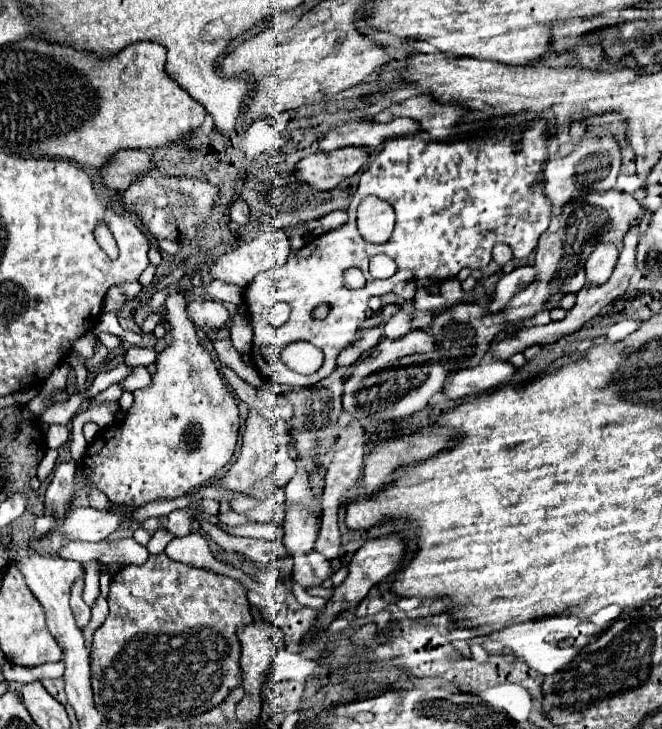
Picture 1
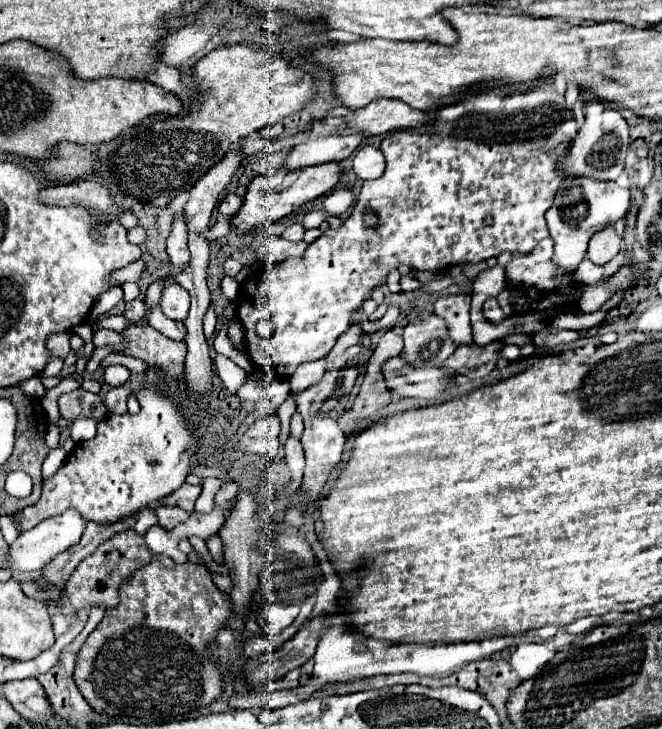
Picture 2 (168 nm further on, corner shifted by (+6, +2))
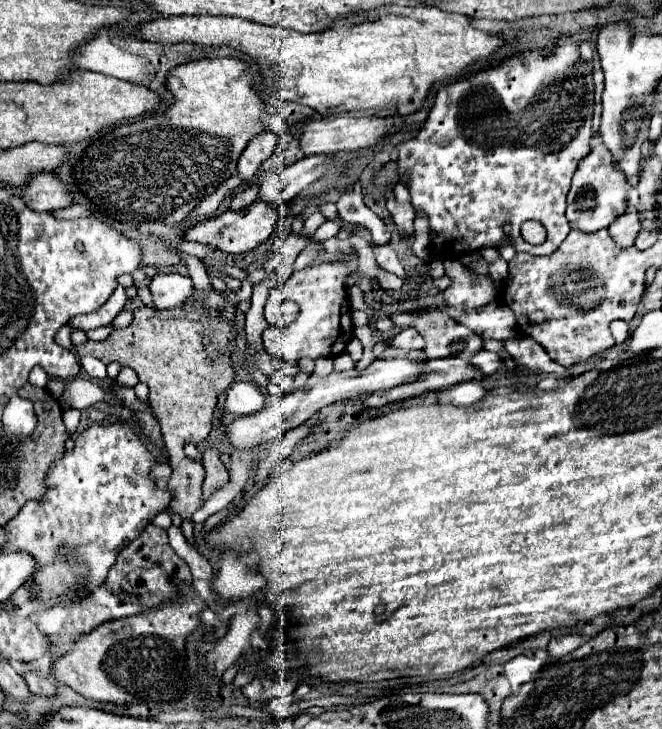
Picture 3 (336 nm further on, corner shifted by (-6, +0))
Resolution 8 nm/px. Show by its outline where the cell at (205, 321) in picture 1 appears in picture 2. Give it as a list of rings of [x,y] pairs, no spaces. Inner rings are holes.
[[[166,283],[160,305],[162,305],[162,313],[168,319],[184,321],[188,317],[188,309],[190,309],[190,295],[184,287],[180,287],[176,283]]]

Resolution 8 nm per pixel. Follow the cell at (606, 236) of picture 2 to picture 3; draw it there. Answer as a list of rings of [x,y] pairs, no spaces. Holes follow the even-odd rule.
[[[628,207],[624,211],[624,215],[620,215],[610,227],[608,227],[610,235],[614,237],[614,241],[620,245],[620,247],[630,247],[640,231],[640,219],[638,219],[638,213],[634,207]]]

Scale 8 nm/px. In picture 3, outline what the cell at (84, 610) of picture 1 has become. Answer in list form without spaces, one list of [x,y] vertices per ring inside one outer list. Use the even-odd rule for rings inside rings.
[[[148,525],[140,537],[130,541],[118,555],[116,563],[108,571],[108,579],[104,587],[108,587],[114,595],[124,603],[142,603],[142,605],[158,605],[182,591],[184,583],[192,583],[192,575],[188,565],[174,553],[168,543],[166,529],[156,525]]]

